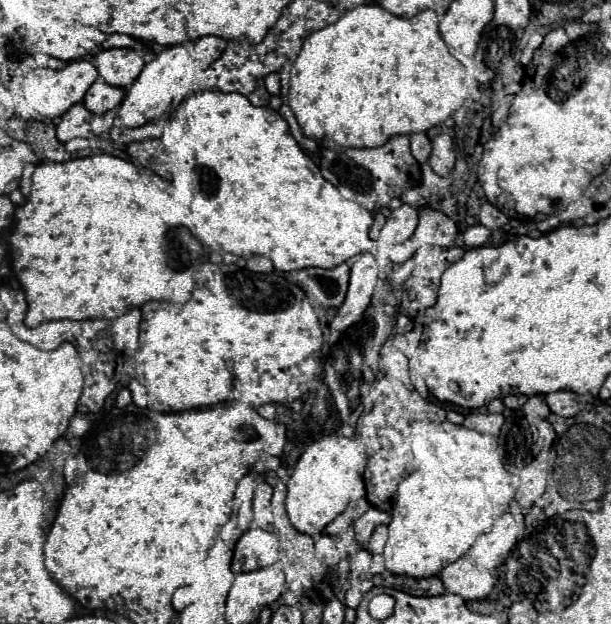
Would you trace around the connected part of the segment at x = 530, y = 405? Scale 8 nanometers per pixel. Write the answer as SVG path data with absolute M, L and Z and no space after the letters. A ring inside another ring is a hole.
M531 395L525 403L525 413L527 415L537 415L537 417L547 417L551 413L551 409L549 409L543 395Z

